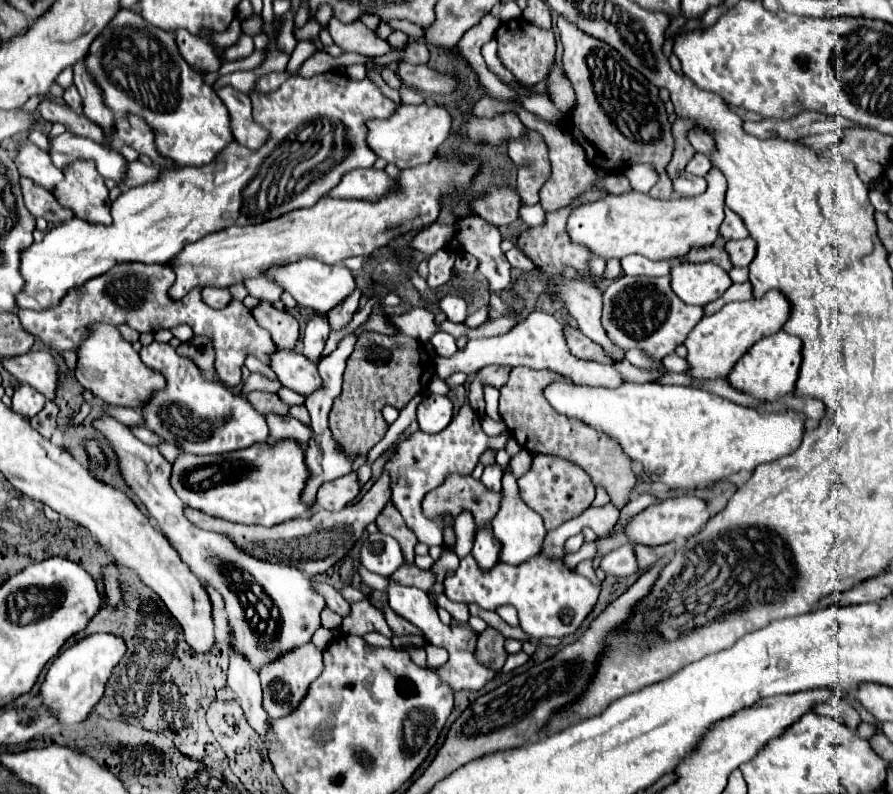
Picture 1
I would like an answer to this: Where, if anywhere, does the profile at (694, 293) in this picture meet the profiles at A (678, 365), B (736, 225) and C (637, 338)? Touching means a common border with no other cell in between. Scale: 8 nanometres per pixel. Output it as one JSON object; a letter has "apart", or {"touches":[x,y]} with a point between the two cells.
{"A":"apart","B":"apart","C":{"touches":[679,297]}}

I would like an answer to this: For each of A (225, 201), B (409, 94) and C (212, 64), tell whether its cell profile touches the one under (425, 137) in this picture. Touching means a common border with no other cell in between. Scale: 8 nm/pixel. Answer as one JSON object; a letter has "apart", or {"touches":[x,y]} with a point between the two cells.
{"A":{"touches":[367,131]},"B":{"touches":[412,104]},"C":"apart"}

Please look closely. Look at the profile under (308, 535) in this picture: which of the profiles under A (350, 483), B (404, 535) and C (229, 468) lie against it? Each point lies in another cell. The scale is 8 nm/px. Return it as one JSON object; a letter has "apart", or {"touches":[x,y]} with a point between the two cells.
{"A":{"touches":[335,510]},"B":{"touches":[381,510]},"C":{"touches":[239,522]}}

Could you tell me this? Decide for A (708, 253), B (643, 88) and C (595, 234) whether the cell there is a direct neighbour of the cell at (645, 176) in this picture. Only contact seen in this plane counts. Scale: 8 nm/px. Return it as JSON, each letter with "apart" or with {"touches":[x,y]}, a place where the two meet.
{"A":"apart","B":{"touches":[647,163]},"C":{"touches":[640,191]}}

